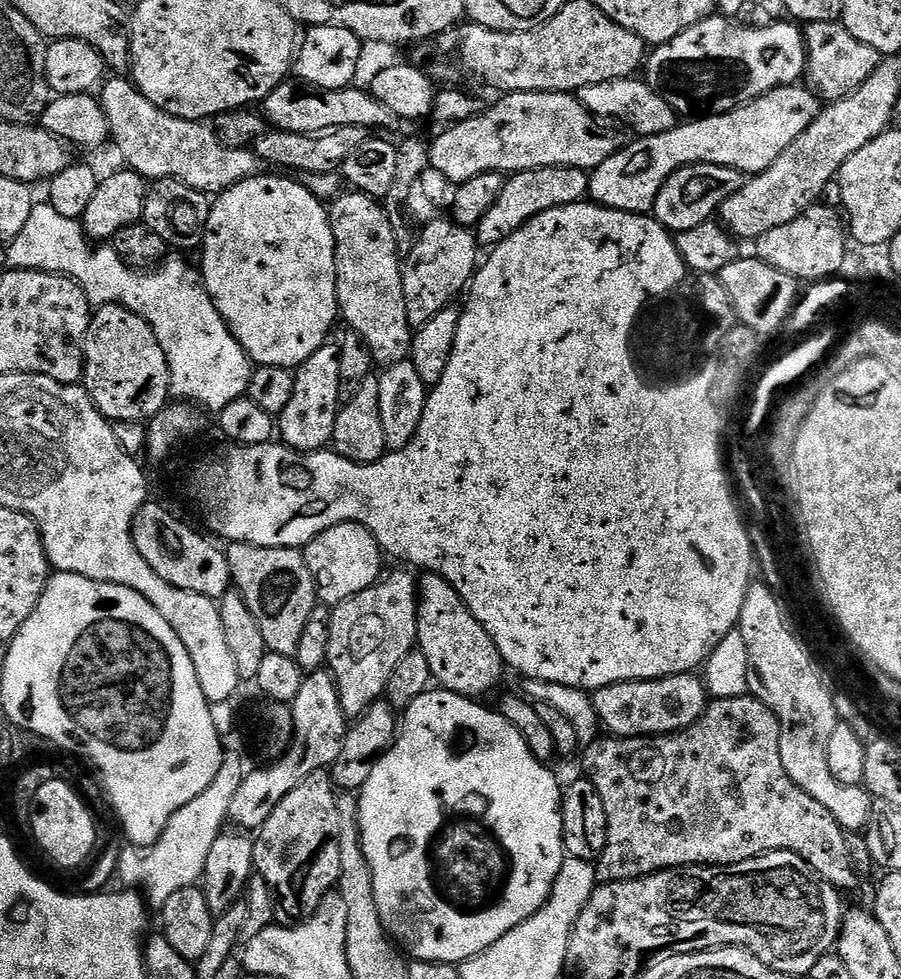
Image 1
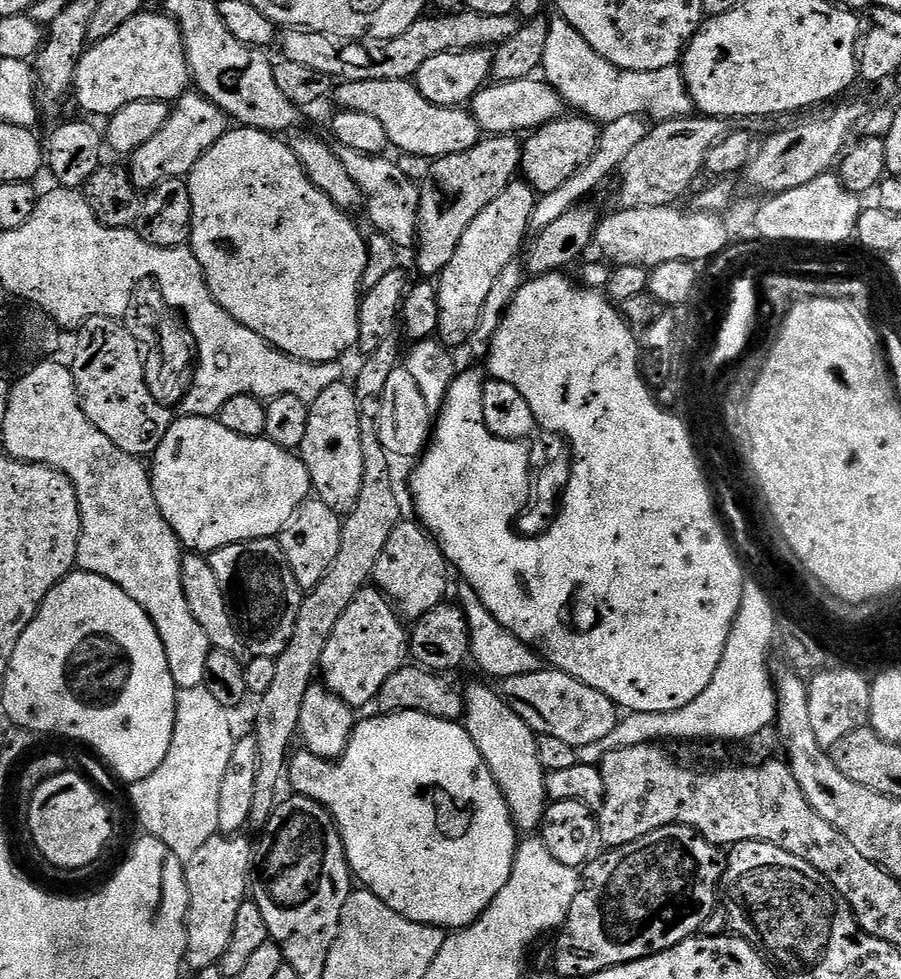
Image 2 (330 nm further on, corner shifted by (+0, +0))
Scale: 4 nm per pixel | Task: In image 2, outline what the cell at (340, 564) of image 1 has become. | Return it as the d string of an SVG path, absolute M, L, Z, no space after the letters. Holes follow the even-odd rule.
M309 498L294 510L294 514L290 514L286 526L282 526L278 543L301 590L318 586L337 557L339 543L342 542L341 521L341 513L330 510L326 502Z

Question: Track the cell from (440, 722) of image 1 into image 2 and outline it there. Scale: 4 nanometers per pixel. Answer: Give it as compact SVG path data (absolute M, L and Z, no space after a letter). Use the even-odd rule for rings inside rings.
M389 712L387 714L372 714L369 720L364 720L360 725L351 729L348 743L343 745L340 760L327 764L320 756L311 756L308 752L291 753L286 769L286 780L293 793L310 798L318 802L332 815L336 829L344 843L344 853L348 859L348 866L357 881L360 880L365 889L373 892L390 910L402 914L415 924L428 924L432 928L455 930L470 926L484 911L498 898L498 890L506 884L512 867L516 861L518 851L518 829L512 820L506 800L502 798L502 790L498 790L498 782L494 782L494 774L490 774L490 766L478 754L478 746L474 746L474 738L470 738L463 723L454 720L443 720L430 714L421 712Z

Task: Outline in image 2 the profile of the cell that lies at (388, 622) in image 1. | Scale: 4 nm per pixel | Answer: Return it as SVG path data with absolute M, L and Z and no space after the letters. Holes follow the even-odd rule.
M401 518L374 562L370 580L392 601L405 621L414 622L434 610L434 606L445 603L448 572L450 576L449 562L428 531L415 519Z

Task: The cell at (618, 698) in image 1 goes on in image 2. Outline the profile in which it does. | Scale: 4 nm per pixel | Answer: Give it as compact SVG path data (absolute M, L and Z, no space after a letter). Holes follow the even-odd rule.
M541 666L534 674L518 674L515 678L501 680L498 691L510 710L514 710L533 732L558 738L574 749L598 742L610 734L618 719L616 703L606 698L602 690L594 690L594 686L586 686L586 682L578 682L578 678L551 666Z

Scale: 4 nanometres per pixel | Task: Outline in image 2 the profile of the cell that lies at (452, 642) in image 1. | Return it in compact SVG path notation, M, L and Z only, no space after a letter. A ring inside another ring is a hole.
M491 683L488 684L472 684L468 689L463 689L462 723L470 738L474 738L478 754L482 754L486 766L490 766L490 774L494 774L494 782L498 782L498 790L502 790L502 798L506 800L517 829L521 833L532 834L541 827L549 803L544 781L546 771L538 760L537 733L526 726L526 722L510 710L499 691Z

